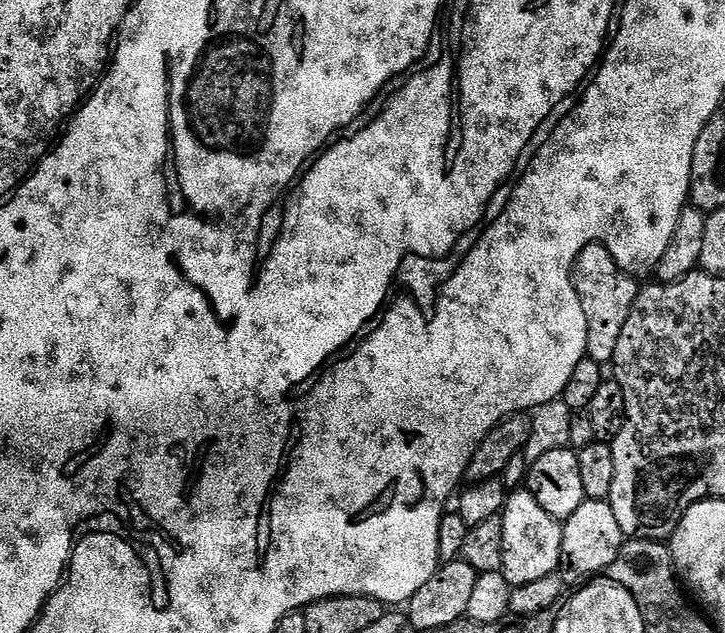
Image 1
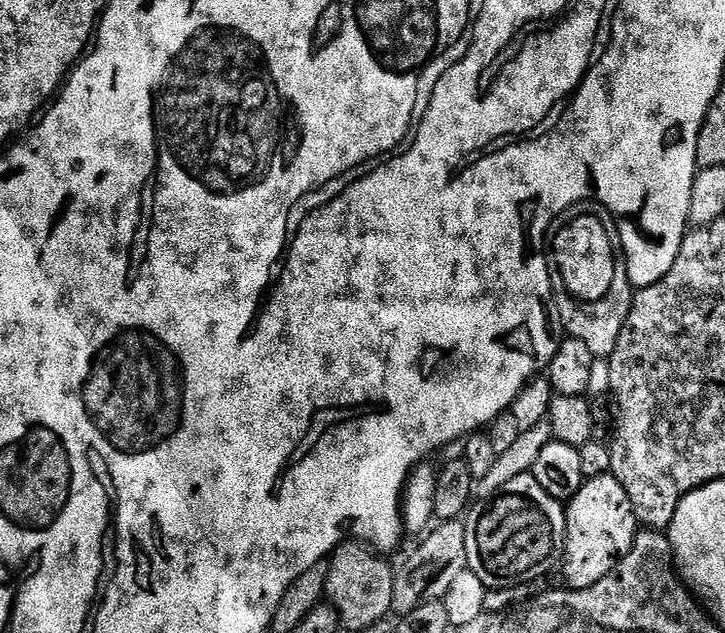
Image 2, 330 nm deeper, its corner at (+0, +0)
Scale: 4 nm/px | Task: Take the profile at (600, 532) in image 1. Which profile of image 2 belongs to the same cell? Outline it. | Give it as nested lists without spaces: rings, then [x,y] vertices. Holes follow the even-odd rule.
[[[609,474],[599,476],[593,480],[585,480],[582,487],[578,490],[578,494],[574,494],[574,498],[567,501],[566,504],[564,554],[562,563],[558,568],[558,572],[564,575],[563,587],[565,589],[589,588],[594,586],[594,582],[602,582],[602,578],[606,578],[606,574],[610,574],[610,570],[614,570],[616,563],[636,543],[637,531],[638,521],[632,509],[630,498],[626,494],[626,490],[622,490],[622,486],[612,475]]]

